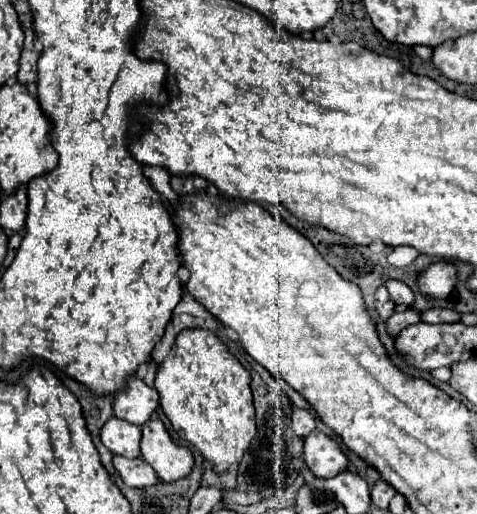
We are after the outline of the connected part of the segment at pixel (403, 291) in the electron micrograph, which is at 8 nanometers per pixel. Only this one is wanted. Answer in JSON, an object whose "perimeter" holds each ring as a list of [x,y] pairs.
{"perimeter":[[[390,279],[390,281],[386,281],[386,287],[388,287],[388,293],[390,293],[390,297],[392,297],[394,303],[404,303],[408,307],[412,305],[414,293],[410,291],[410,287],[406,283],[396,281],[396,279]]]}

